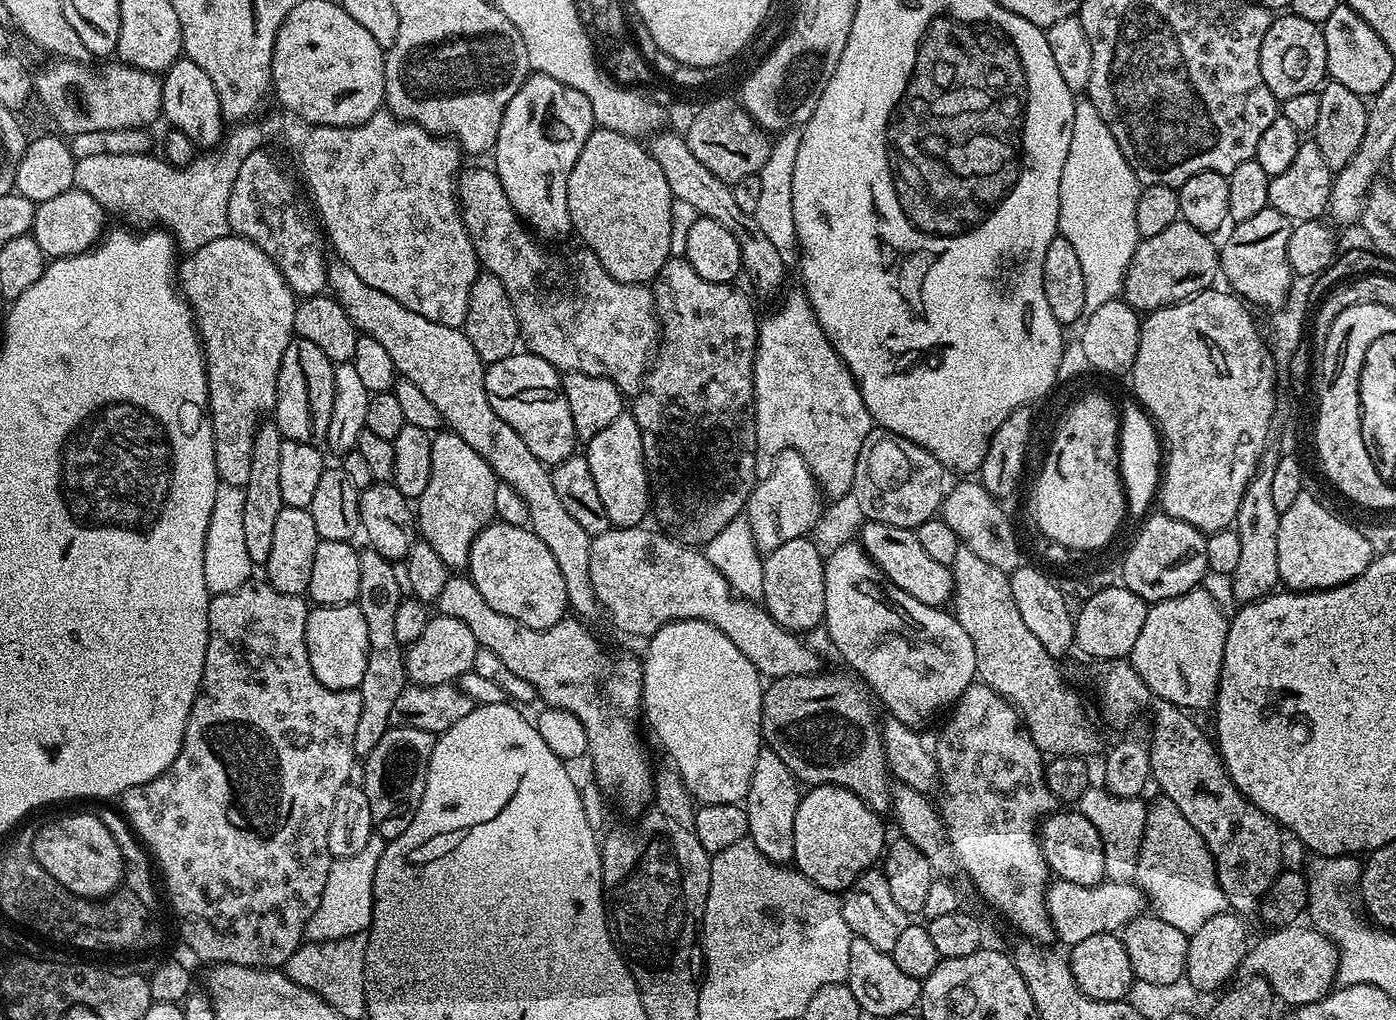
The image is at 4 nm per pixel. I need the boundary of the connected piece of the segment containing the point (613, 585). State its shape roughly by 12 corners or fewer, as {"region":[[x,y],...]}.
{"region":[[644,526],[592,536],[590,586],[622,631],[714,625],[761,677],[819,658],[703,551]]}

